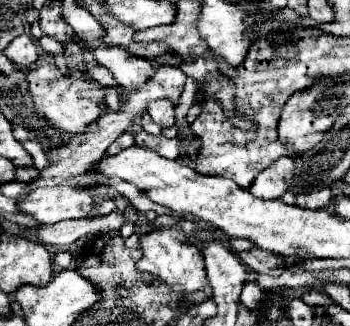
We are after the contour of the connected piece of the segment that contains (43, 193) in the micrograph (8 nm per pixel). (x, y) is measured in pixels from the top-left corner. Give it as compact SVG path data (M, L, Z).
M63 183L57 187L39 187L19 201L19 209L39 223L59 223L65 219L83 219L95 213L95 199L87 187L79 183Z

